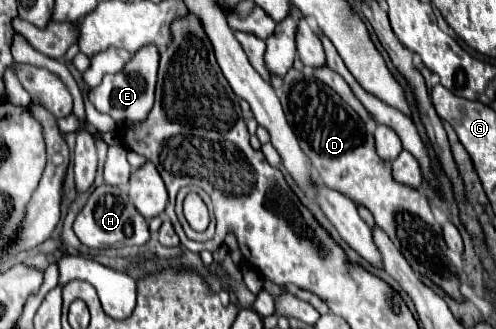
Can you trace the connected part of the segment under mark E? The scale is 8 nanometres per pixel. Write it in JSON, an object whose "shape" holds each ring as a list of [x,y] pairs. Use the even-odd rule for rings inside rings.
{"shape":[[[155,46],[141,48],[133,60],[127,64],[123,74],[107,74],[103,82],[89,92],[89,100],[99,112],[109,114],[113,120],[131,118],[135,122],[145,122],[149,116],[149,110],[155,102],[155,84],[157,84],[157,66],[159,66],[159,54]]]}

